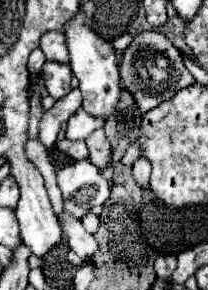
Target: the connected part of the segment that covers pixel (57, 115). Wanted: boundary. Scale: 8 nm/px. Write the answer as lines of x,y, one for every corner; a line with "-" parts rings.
72,89
66,97
58,99
56,105
44,113
44,117
40,121
40,135
38,135
38,139
50,149
54,145
54,141
56,141
60,125
66,123
80,107
82,107
80,89

